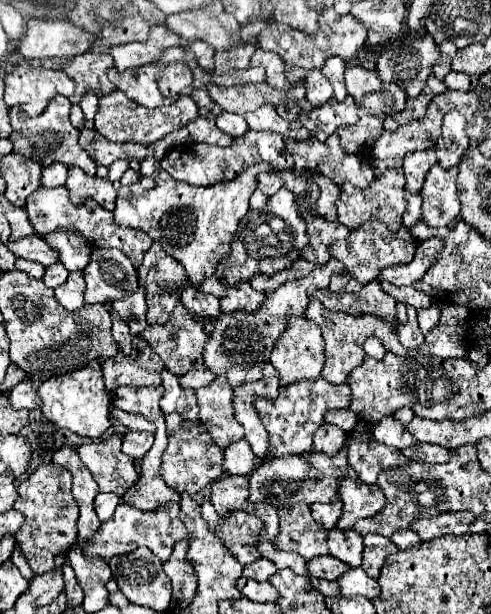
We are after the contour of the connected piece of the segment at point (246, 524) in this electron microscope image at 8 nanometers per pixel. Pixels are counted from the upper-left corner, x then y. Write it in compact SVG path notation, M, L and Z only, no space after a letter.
M204 501L200 509L202 517L208 521L208 527L222 539L222 543L242 565L248 565L262 557L256 543L264 529L264 521L244 511L232 511L230 515L220 517L210 501Z

